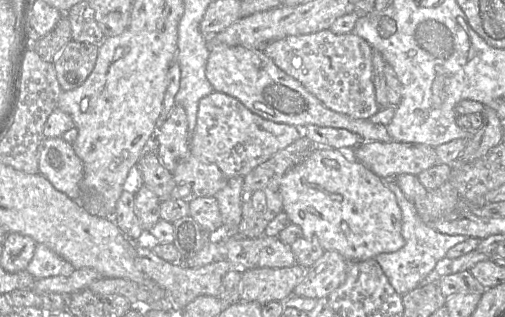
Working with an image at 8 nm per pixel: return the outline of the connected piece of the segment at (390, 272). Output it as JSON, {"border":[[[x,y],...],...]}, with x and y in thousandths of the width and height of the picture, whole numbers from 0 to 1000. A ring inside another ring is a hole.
{"border":[[[762,565],[762,580],[782,612],[796,672],[796,744],[800,776],[784,795],[756,798],[743,811],[752,833],[772,896],[796,937],[830,905],[842,874],[859,849],[869,820],[883,811],[885,795],[903,770],[927,748],[915,741],[885,741],[863,729],[830,681],[820,644],[804,621],[780,565]]]}

